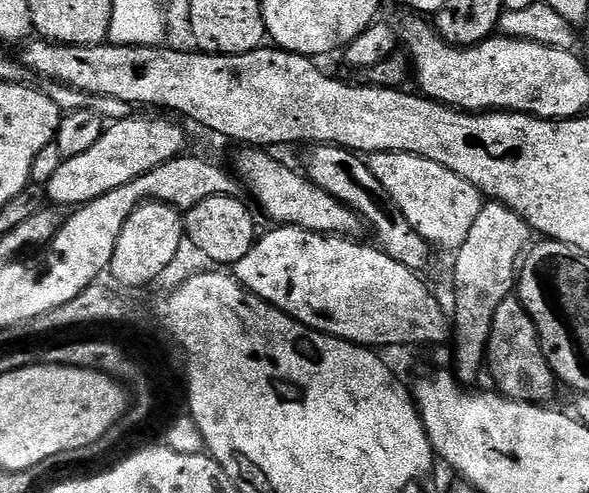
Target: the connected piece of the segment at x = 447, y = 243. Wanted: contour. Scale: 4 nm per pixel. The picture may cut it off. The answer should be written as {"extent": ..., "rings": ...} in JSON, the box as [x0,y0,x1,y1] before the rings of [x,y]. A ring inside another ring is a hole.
{"extent":[367,153,485,252],"rings":[[[377,153],[370,155],[367,161],[372,174],[383,184],[397,210],[424,239],[436,247],[449,249],[449,252],[455,252],[462,246],[485,203],[484,195],[470,181],[435,161],[409,153]]]}

